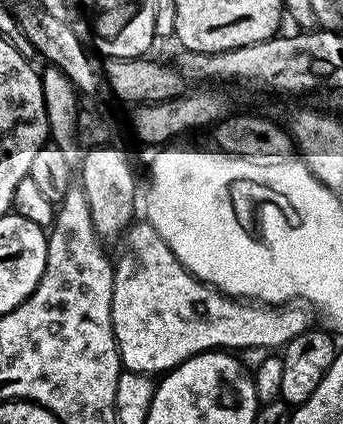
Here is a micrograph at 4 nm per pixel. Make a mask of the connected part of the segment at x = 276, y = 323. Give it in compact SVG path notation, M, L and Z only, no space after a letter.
M146 222L132 223L130 227L122 233L121 245L123 244L123 253L119 256L119 261L114 261L115 281L113 282L113 298L111 299L111 325L113 326L113 334L115 335L115 345L119 348L119 363L128 372L145 372L148 374L166 374L177 365L183 364L191 356L200 356L202 352L210 352L212 350L236 350L235 348L267 348L263 350L279 350L284 344L289 343L293 338L297 338L297 334L306 332L312 327L313 316L306 307L296 306L294 303L289 304L261 304L258 302L244 302L239 298L224 296L216 288L210 284L202 284L191 271L186 268L173 254L173 250L169 250L169 246L157 234L157 230L153 230L153 226Z

